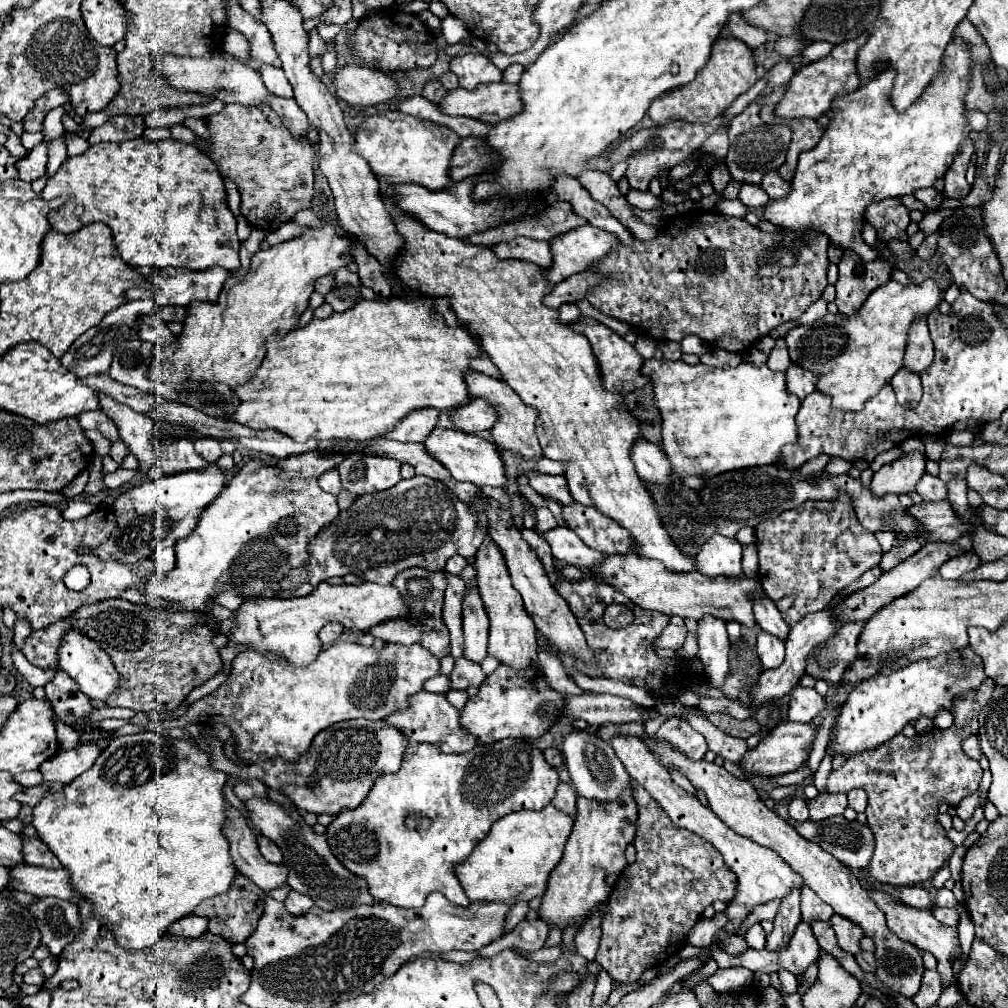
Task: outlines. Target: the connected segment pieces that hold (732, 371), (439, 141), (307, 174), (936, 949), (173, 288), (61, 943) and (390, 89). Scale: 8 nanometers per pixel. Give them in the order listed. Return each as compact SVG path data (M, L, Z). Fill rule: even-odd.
M643 361L643 375L651 377L655 387L655 403L663 417L663 451L667 453L673 465L673 477L685 479L689 475L711 477L723 471L757 467L775 463L781 457L781 449L797 441L795 415L801 407L801 399L797 399L787 389L787 373L771 371L767 363L753 365L749 361L741 361L737 367L717 367L705 369L697 373L697 365L687 365L683 361Z
M385 111L385 115L373 115L361 123L355 135L355 151L369 161L379 181L391 185L419 183L431 191L443 191L453 185L449 175L449 161L459 141L461 137L449 127L435 125L401 111Z
M225 105L221 113L211 115L207 121L211 131L211 139L199 139L197 147L207 151L209 157L219 165L223 173L231 177L241 193L241 213L245 219L259 229L276 231L285 221L291 221L295 211L309 207L311 197L315 195L313 189L313 171L315 171L315 147L307 139L295 139L289 129L285 127L271 127L267 117L257 107L243 107L243 105Z
M869 891L869 893L871 893L871 897L875 899L875 903L879 905L879 909L885 913L889 929L891 929L897 937L901 937L901 939L905 939L905 941L911 941L911 943L917 945L919 949L933 953L935 959L937 959L937 971L943 975L945 987L951 985L951 965L953 965L953 957L955 957L957 949L961 947L961 945L959 945L959 933L957 933L957 929L951 929L951 927L939 923L939 921L933 917L931 911L921 911L921 909L915 909L915 907L907 907L907 905L903 905L903 903L895 903L895 901L893 901L887 893L883 893L883 891Z
M211 267L205 271L189 271L189 269L159 269L153 275L151 297L159 301L159 305L183 305L187 307L191 301L211 301L215 303L219 297L219 285L231 273L227 269Z
M45 897L29 905L29 909L43 933L41 941L53 955L59 955L63 947L69 945L69 941L79 937L79 933L83 931L83 923L79 921L79 907L71 901Z
M345 65L335 73L335 93L349 105L379 105L395 99L401 87L383 71Z

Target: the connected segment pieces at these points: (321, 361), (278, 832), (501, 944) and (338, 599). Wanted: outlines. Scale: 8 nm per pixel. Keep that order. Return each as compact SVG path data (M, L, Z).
M409 291L407 297L391 297L391 299L361 299L353 309L343 311L343 313L333 313L331 317L319 321L313 319L309 325L305 325L303 329L293 329L289 331L285 337L271 337L267 341L267 353L263 363L259 365L259 369L255 371L255 375L243 385L243 387L235 387L235 395L241 399L241 405L237 407L237 411L233 413L233 421L247 425L251 429L277 429L289 437L293 437L299 443L305 443L309 437L317 437L317 439L355 439L355 441L367 441L373 437L381 437L383 433L389 433L391 429L395 429L395 425L399 421L403 421L403 417L407 417L407 413L417 411L417 409L427 409L433 407L439 413L441 411L455 411L461 405L471 401L471 395L467 391L465 385L465 373L471 371L469 361L479 357L481 349L477 345L477 341L471 337L471 333L467 329L461 327L447 327L443 317L439 317L439 313L435 315L433 311L433 301L431 297L421 295L419 291Z
M255 799L255 801L247 801L247 811L251 813L253 825L271 841L275 841L279 845L279 849L283 851L283 865L287 865L289 869L289 887L309 895L313 899L313 903L323 909L323 911L335 911L335 909L351 909L351 907L359 907L359 905L373 905L375 899L371 899L371 893L367 889L367 881L363 881L363 877L355 877L355 873L351 873L343 863L339 863L339 859L333 855L325 835L319 835L315 831L311 831L311 827L303 821L301 815L297 815L297 811L281 807L275 801L263 801L263 799Z
M523 919L521 923L517 923L517 927L503 935L499 941L493 941L491 945L483 947L481 951L477 951L479 957L493 957L499 951L507 949L507 947L517 947L521 951L537 951L545 945L549 933L549 923L543 919Z
M361 581L359 585L339 585L339 587L319 583L311 595L295 599L251 597L239 607L239 611L233 617L237 623L237 627L229 635L233 643L247 643L261 653L265 651L279 653L293 665L305 665L319 655L321 641L317 633L329 621L339 621L345 629L369 631L371 627L393 619L415 619L421 623L427 619L427 613L411 617L411 611L407 609L401 593L395 589L393 583L379 585L373 581Z

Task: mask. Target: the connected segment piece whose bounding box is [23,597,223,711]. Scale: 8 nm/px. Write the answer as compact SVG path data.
M113 597L79 607L71 617L33 631L25 641L23 653L33 665L51 669L57 665L57 653L65 633L71 629L81 631L107 651L125 685L135 689L135 693L112 694L107 705L135 711L173 711L195 687L223 669L219 649L213 643L217 627L217 621L201 611L155 611L147 605Z

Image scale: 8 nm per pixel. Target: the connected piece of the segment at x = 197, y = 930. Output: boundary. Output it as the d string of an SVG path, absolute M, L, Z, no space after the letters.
M187 915L169 927L169 933L183 937L199 937L205 931L207 931L207 917L199 917L199 915Z

